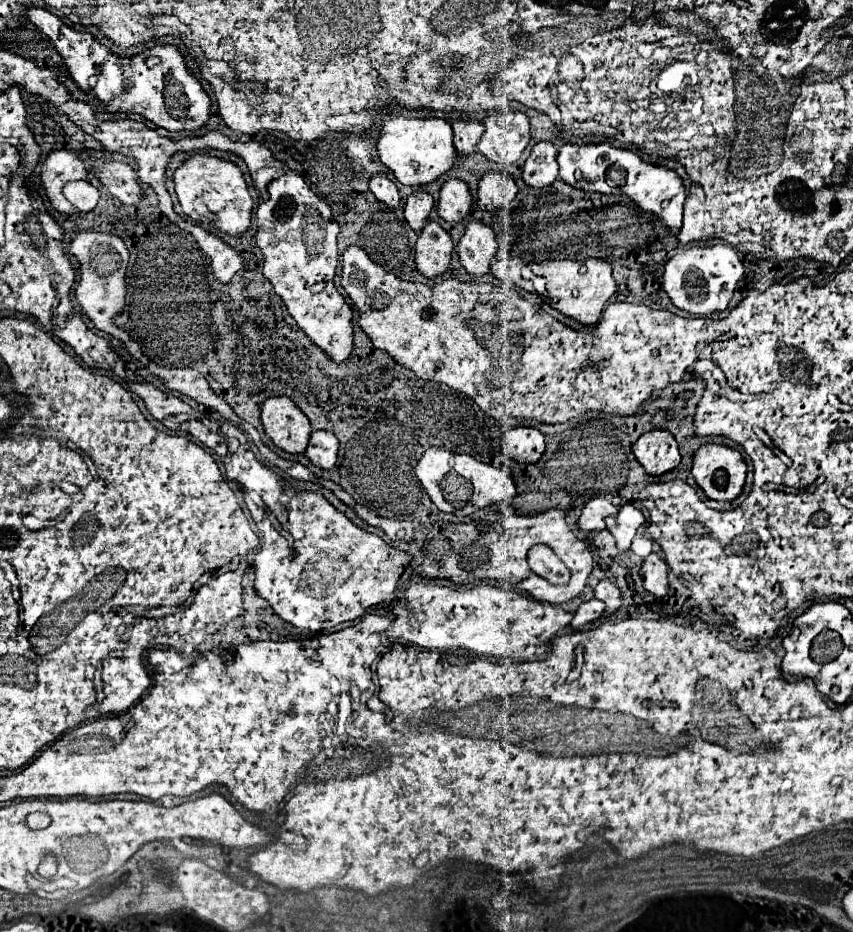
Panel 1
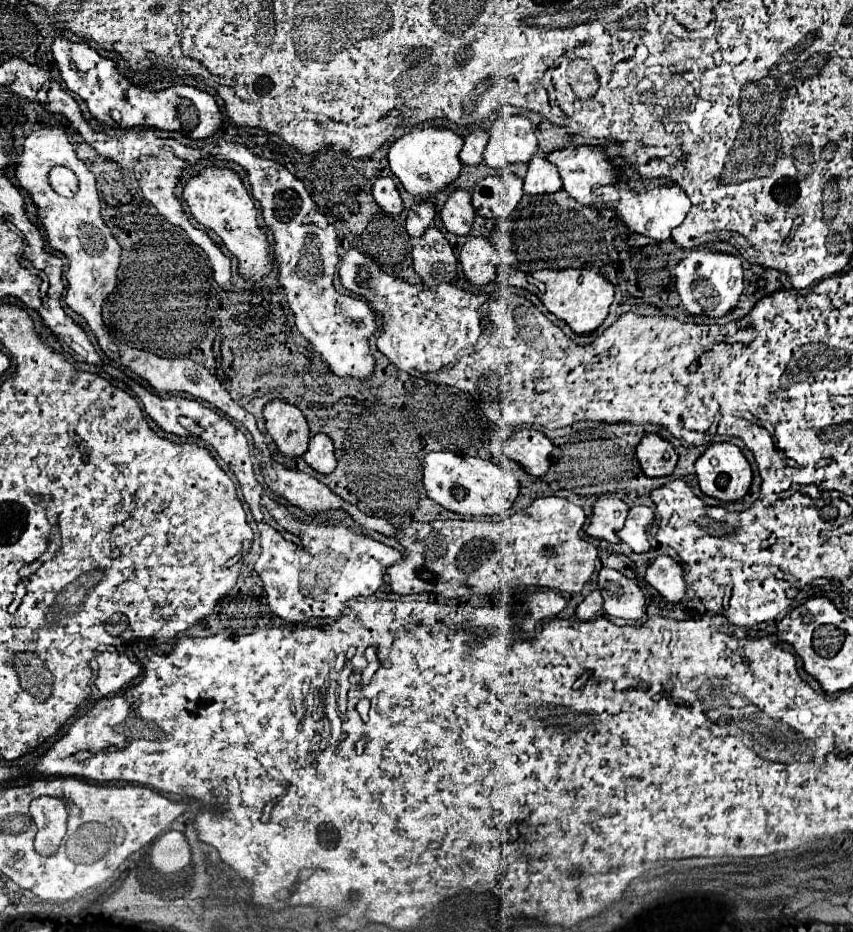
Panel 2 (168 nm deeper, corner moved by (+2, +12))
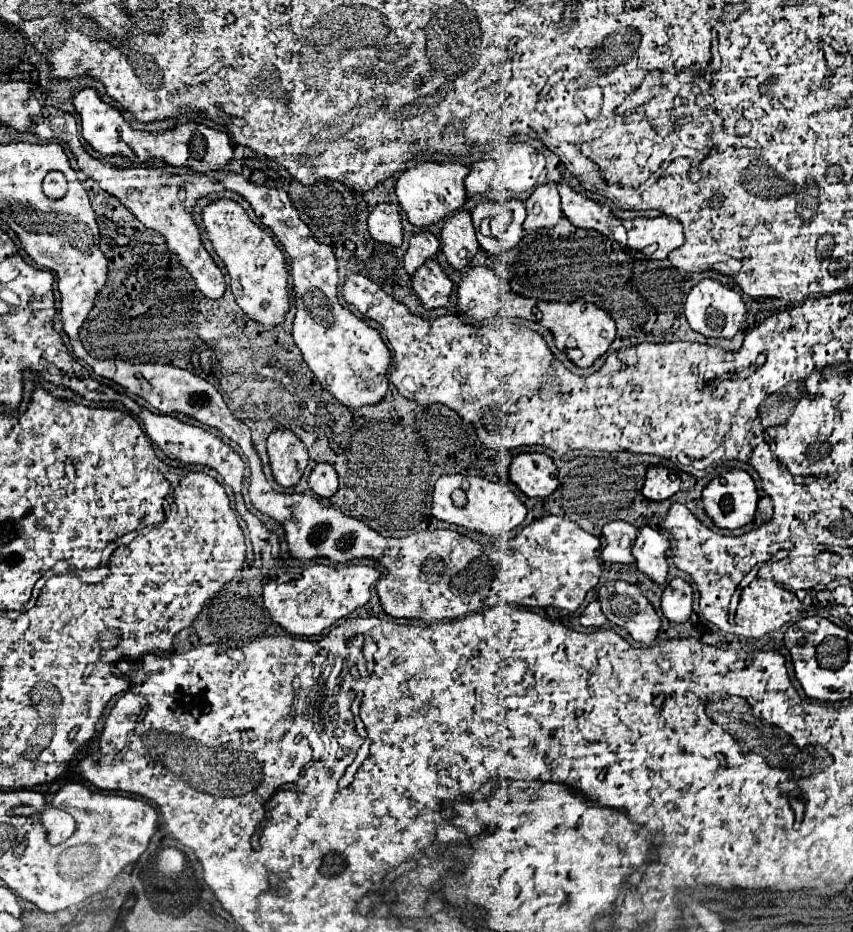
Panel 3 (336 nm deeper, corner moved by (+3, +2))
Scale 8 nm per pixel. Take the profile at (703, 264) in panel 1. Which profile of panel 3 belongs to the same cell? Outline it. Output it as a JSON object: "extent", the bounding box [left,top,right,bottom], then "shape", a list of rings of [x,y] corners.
{"extent":[684,279,746,339],"shape":[[[702,279],[698,281],[690,293],[688,299],[684,303],[684,315],[690,323],[690,327],[698,333],[702,333],[704,337],[724,337],[724,339],[732,339],[736,335],[736,331],[742,327],[744,323],[744,315],[746,315],[746,303],[742,299],[742,295],[734,289],[730,289],[728,285],[722,285],[716,279]]]}

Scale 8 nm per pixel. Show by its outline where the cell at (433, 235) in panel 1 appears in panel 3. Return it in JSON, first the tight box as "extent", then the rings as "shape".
{"extent":[412,257,452,309],"shape":[[[434,257],[416,269],[412,275],[412,287],[426,309],[444,307],[452,293],[452,281]]]}

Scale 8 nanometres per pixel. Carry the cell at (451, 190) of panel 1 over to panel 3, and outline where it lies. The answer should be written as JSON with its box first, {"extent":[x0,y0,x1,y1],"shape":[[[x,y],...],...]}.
{"extent":[440,211,480,269],"shape":[[[458,211],[448,217],[442,227],[440,239],[448,263],[456,269],[464,269],[480,249],[468,211]]]}

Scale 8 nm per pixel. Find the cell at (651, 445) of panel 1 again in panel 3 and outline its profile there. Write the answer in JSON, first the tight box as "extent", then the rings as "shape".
{"extent":[642,465,680,501],"shape":[[[650,465],[646,469],[646,479],[644,479],[644,487],[642,487],[642,493],[646,499],[664,501],[664,499],[672,497],[678,489],[680,489],[678,473],[670,471],[668,467],[662,467],[662,465]]]}

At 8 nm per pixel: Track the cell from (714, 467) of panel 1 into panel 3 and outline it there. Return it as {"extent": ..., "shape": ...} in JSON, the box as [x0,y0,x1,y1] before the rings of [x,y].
{"extent":[702,469,756,529],"shape":[[[728,469],[714,477],[702,491],[702,503],[708,517],[726,529],[744,527],[756,511],[756,485],[742,469]]]}

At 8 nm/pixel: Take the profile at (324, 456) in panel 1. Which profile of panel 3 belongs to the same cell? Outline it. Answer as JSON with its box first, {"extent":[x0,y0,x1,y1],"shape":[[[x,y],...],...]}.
{"extent":[308,463,338,497],"shape":[[[316,463],[308,477],[308,485],[320,497],[332,497],[338,489],[338,475],[330,463]]]}

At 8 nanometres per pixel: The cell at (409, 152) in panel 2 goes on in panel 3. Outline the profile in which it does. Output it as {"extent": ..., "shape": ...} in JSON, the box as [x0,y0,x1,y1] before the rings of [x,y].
{"extent":[396,161,468,227],"shape":[[[422,161],[416,163],[412,169],[402,171],[396,179],[396,197],[402,209],[408,215],[408,221],[416,227],[424,227],[444,219],[448,213],[460,209],[466,201],[464,177],[468,175],[468,167],[454,161]]]}

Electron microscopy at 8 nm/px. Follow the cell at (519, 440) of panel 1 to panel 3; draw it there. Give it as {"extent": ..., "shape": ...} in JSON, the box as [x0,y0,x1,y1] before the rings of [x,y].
{"extent":[510,453,558,497],"shape":[[[518,453],[510,465],[510,479],[528,497],[548,497],[558,487],[558,471],[546,453]]]}

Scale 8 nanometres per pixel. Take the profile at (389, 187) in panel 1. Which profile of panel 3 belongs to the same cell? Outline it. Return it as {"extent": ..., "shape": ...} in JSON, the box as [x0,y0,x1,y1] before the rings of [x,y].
{"extent":[368,203,402,247],"shape":[[[378,203],[368,217],[368,231],[380,243],[398,247],[402,243],[400,213],[394,203]]]}

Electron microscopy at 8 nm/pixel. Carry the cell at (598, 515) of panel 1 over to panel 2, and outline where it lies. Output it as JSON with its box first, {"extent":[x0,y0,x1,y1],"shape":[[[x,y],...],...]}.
{"extent":[587,497,629,543],"shape":[[[599,497],[593,507],[591,523],[587,525],[587,535],[593,539],[605,539],[609,543],[619,543],[617,531],[625,525],[629,505],[617,497]]]}

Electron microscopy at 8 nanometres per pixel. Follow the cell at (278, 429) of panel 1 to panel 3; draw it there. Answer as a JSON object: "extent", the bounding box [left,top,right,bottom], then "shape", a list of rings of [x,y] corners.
{"extent":[268,429,308,487],"shape":[[[276,429],[268,435],[268,457],[272,475],[282,487],[294,487],[308,463],[304,443],[288,429]]]}

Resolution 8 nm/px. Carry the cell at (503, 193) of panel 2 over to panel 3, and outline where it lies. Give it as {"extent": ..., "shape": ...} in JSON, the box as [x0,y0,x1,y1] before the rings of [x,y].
{"extent":[472,199,526,255],"shape":[[[520,199],[510,201],[482,201],[472,211],[472,223],[478,235],[478,243],[484,251],[500,255],[518,245],[524,237],[522,223],[526,209]]]}

